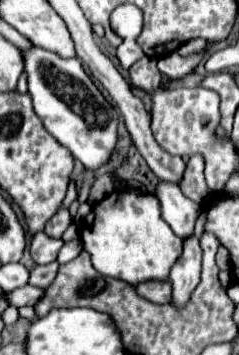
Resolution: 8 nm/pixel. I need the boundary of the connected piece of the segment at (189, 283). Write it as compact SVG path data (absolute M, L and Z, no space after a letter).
M188 236L184 240L184 250L180 258L174 262L170 270L170 282L172 282L172 304L184 306L190 298L192 290L200 282L200 260L202 260L202 248L200 240L196 236Z

